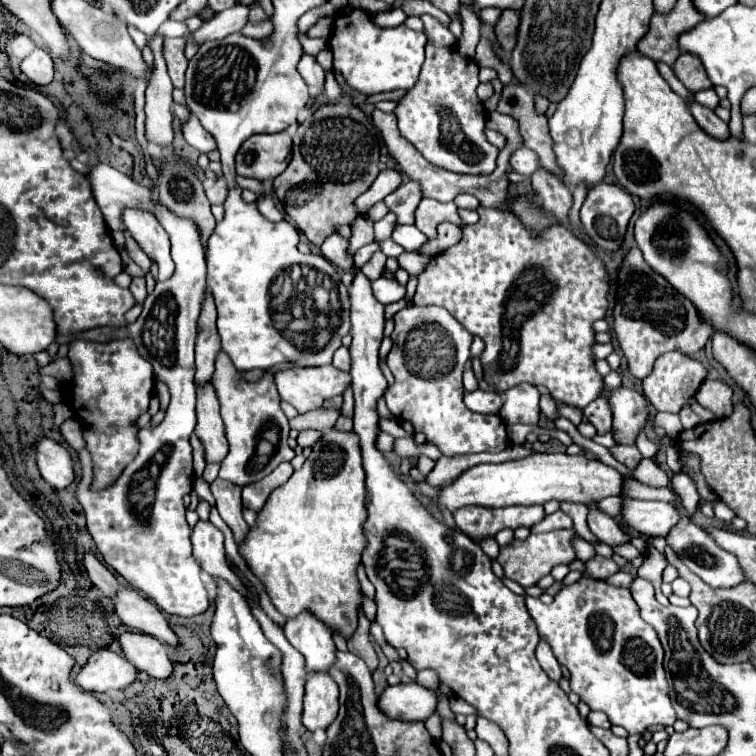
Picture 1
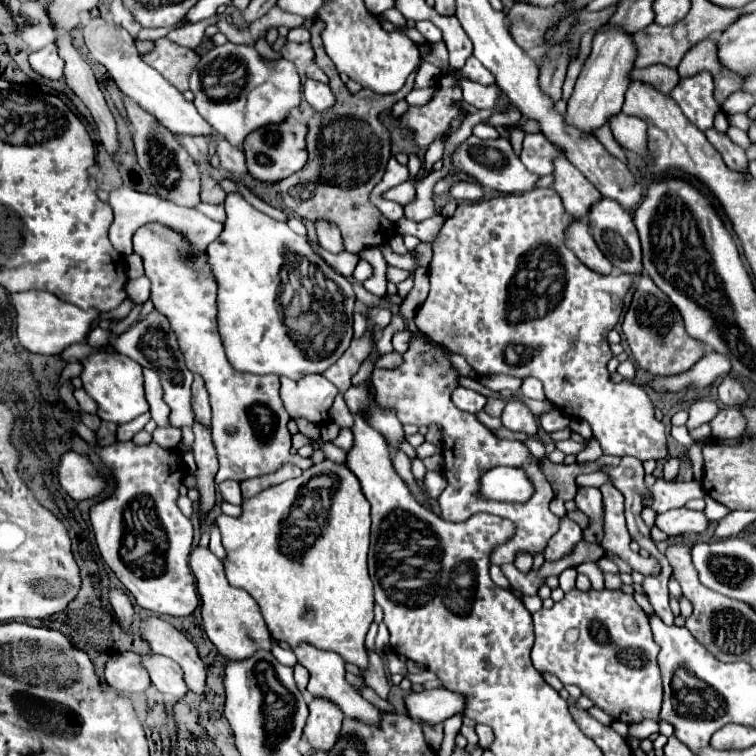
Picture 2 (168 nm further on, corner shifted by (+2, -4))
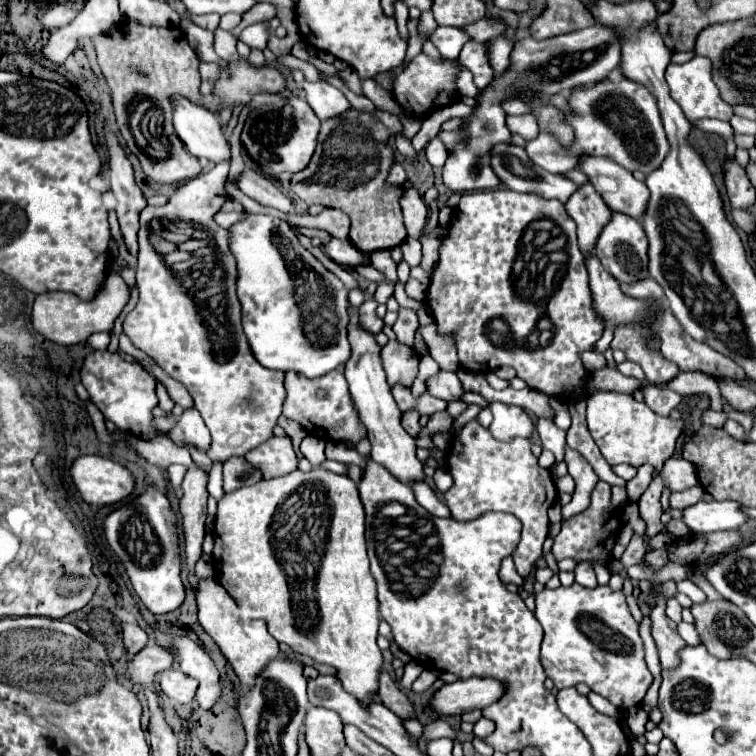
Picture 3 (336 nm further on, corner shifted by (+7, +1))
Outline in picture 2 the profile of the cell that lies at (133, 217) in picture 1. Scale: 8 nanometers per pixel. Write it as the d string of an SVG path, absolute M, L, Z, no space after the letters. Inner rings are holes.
M147 223L137 229L133 249L143 257L145 275L151 281L151 301L173 327L187 369L201 375L205 381L213 413L211 439L219 459L215 483L219 485L225 479L245 481L249 477L267 475L277 471L285 461L295 463L301 469L309 469L313 465L311 459L301 459L299 455L291 453L291 435L287 431L289 413L279 397L279 377L241 373L231 367L225 355L225 347L217 331L217 281L213 281L205 251L197 251L195 267L195 249L189 245L187 237L159 223ZM255 403L273 413L271 421L259 421L257 413L251 409Z

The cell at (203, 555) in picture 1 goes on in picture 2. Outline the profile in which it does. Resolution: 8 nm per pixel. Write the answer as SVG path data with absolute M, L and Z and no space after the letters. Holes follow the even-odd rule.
M195 547L189 555L191 571L197 579L197 593L201 597L201 615L203 615L203 629L211 643L217 647L219 655L227 661L245 661L245 657L253 657L253 653L265 649L271 651L271 635L261 617L257 601L245 593L243 589L235 589L229 585L223 563L203 547Z

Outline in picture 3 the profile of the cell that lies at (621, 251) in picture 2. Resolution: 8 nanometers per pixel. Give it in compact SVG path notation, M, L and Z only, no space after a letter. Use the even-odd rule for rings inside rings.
M612 212L612 220L602 228L598 240L596 240L596 256L600 256L600 262L618 282L634 282L648 276L648 240L642 230L642 224L638 220L632 220L632 216L626 216L622 212Z

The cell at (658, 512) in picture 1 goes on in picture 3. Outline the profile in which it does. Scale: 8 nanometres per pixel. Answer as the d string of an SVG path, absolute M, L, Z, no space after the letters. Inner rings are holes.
M732 500L724 502L696 502L682 510L682 522L696 534L710 534L716 530L736 530L748 520L740 512L740 504Z

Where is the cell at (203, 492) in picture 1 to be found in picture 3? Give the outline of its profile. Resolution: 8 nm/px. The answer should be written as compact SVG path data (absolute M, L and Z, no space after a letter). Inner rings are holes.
M312 468L310 472L294 470L292 474L240 488L218 502L212 558L220 584L250 618L266 620L268 632L294 652L336 666L344 688L366 706L372 694L376 694L382 652L376 644L380 612L376 582L366 556L364 518L358 488L348 476L324 468Z

